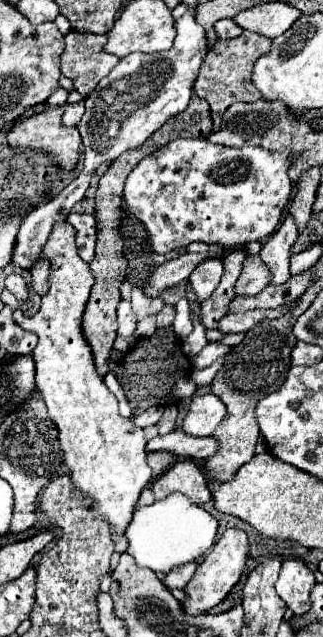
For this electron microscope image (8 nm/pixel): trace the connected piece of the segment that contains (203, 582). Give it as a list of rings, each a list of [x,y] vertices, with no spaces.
[[[226,530],[222,534],[222,538],[210,548],[208,556],[204,558],[204,562],[198,566],[196,574],[192,576],[186,592],[186,600],[184,600],[184,608],[188,614],[204,614],[210,608],[214,608],[220,600],[226,598],[226,594],[238,584],[246,562],[248,562],[248,534],[244,530]]]

